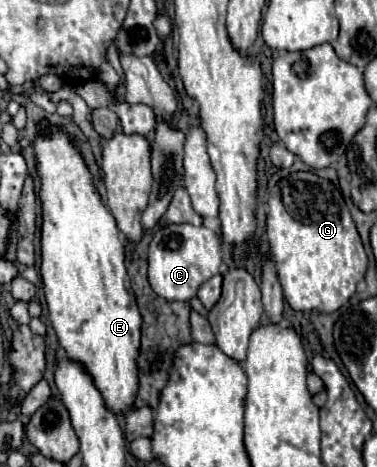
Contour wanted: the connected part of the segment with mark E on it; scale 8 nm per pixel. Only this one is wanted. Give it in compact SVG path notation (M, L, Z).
M51 127L51 133L39 131L39 135L35 139L35 155L37 155L37 171L39 171L39 177L41 177L41 195L39 197L41 197L41 203L43 203L43 227L41 227L41 257L43 257L43 263L41 263L41 277L43 277L43 293L45 293L45 299L47 299L51 325L53 325L53 329L57 333L57 339L59 339L59 345L65 349L67 357L71 361L81 363L87 369L87 373L91 375L93 385L99 389L107 409L111 413L115 413L115 415L119 415L119 413L125 415L131 409L131 401L135 399L135 389L139 389L139 375L135 373L135 357L139 355L139 341L141 341L141 313L137 309L135 295L131 293L131 283L129 283L127 269L125 269L125 247L123 247L123 241L119 237L115 217L103 205L101 197L93 191L93 175L85 167L83 157L75 149L75 145L71 143L67 133L59 131L57 127Z

